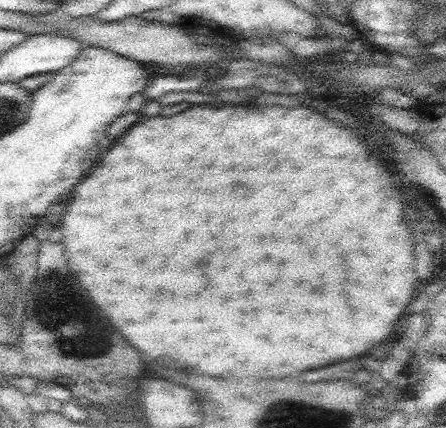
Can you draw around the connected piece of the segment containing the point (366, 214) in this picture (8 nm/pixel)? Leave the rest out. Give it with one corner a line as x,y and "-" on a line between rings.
195,104
192,109
172,117
158,115
146,119
136,123
118,145
104,153
102,167
96,165
88,179
71,193
67,202
70,205
59,226
64,231
61,239
66,245
68,265
72,261
72,271
78,273
80,285
88,291
92,301
110,315
110,321
140,351
144,361
156,361
164,367
176,367
188,373
192,369
196,375
226,379
252,377
256,381
286,379
294,373
328,367
328,363
348,361
382,343
384,337
400,328
405,320
402,313
415,299
416,286
420,282
414,269
418,242
412,239
402,193
394,187
384,165
370,165
376,152
375,146
365,142
363,136
340,127
340,123
330,121
327,116
308,111
308,107
250,109
242,105

